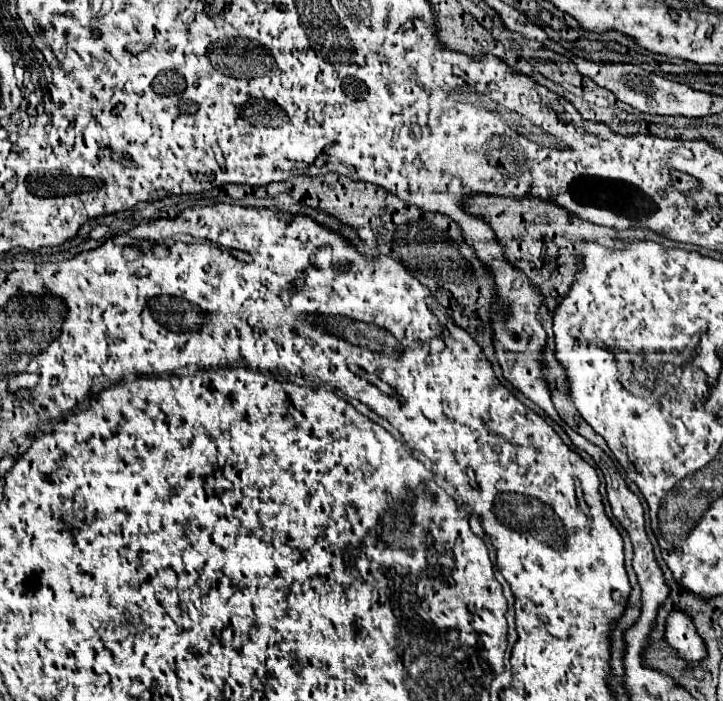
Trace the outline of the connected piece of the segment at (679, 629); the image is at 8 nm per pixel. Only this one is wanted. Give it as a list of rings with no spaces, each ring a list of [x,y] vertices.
[[[672,612],[666,622],[666,640],[672,648],[676,648],[686,662],[700,662],[706,658],[704,640],[698,636],[690,616],[682,612]]]

